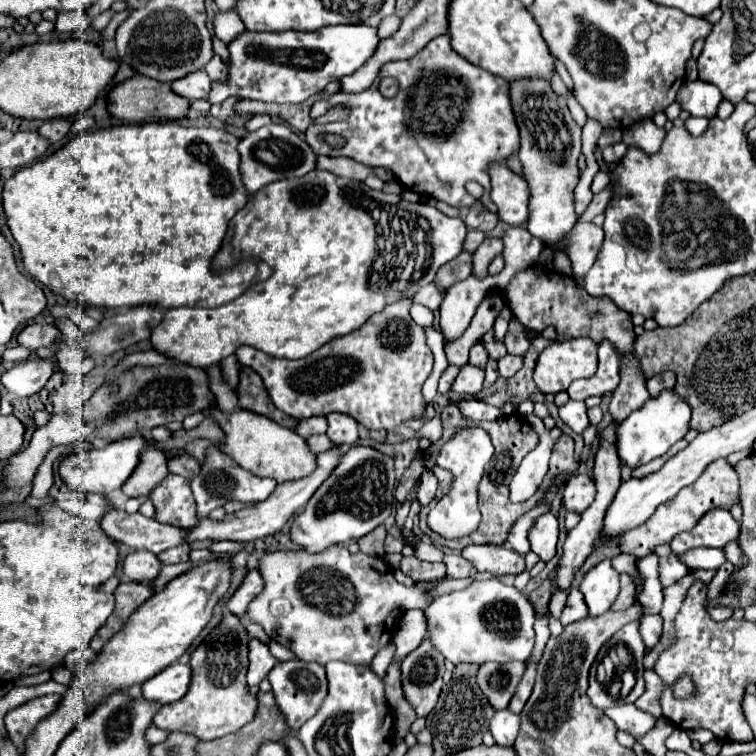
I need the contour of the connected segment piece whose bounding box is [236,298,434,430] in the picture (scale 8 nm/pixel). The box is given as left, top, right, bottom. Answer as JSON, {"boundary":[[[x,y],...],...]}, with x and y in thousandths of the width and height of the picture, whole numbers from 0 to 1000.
{"boundary":[[[545,394],[526,397],[524,402],[513,402],[508,413],[497,413],[497,418],[487,421],[487,426],[481,426],[471,439],[463,439],[460,444],[450,444],[450,450],[439,450],[439,455],[429,455],[423,466],[413,466],[413,471],[405,471],[402,476],[360,474],[328,458],[317,458],[312,463],[312,474],[323,484],[331,484],[347,497],[362,537],[381,550],[410,553],[410,550],[431,550],[437,545],[447,545],[447,548],[466,550],[474,561],[481,561],[487,569],[505,569],[519,561],[558,553],[563,542],[558,508],[571,492],[574,471],[563,455],[561,434],[542,421],[542,405],[545,405]]]}

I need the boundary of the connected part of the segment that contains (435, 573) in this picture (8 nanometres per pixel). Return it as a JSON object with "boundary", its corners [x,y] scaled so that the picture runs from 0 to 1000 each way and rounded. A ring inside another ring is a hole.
{"boundary":[[[534,737],[529,745],[529,754],[550,770],[577,767],[589,759],[589,747],[553,741],[550,737]]]}

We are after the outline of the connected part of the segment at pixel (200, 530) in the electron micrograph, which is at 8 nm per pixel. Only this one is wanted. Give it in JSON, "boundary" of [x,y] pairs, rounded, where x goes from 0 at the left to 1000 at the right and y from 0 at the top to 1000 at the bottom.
{"boundary":[[[439,593],[434,598],[426,598],[421,601],[421,619],[399,632],[399,635],[389,635],[389,638],[376,638],[376,640],[368,640],[365,648],[360,651],[360,656],[354,656],[354,661],[349,664],[341,664],[341,667],[333,667],[333,669],[325,669],[323,675],[317,677],[310,677],[310,680],[299,680],[296,688],[286,690],[286,688],[278,688],[278,685],[270,685],[270,688],[262,688],[262,693],[257,698],[249,698],[249,720],[259,717],[259,714],[280,714],[280,717],[291,717],[291,714],[307,714],[307,717],[333,717],[333,714],[341,714],[341,712],[349,712],[354,706],[365,706],[394,675],[402,672],[402,667],[410,661],[410,656],[418,651],[418,646],[439,627],[439,622],[447,616],[447,608],[450,608],[450,593]]]}

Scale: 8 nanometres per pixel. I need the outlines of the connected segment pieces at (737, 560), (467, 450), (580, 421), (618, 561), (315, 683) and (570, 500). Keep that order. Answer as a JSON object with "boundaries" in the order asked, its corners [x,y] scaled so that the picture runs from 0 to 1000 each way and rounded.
{"boundaries":[[[[966,717],[966,720],[958,725],[958,733],[960,733],[960,741],[968,743],[974,751],[979,751],[979,749],[984,749],[984,746],[989,743],[987,735],[979,730],[979,722],[976,722],[974,717]]],[[[619,566],[606,571],[598,582],[593,582],[579,603],[577,603],[577,616],[590,619],[601,627],[601,648],[608,648],[608,690],[614,696],[616,685],[622,685],[624,675],[630,675],[630,685],[635,685],[632,680],[632,638],[638,635],[640,627],[640,614],[646,614],[646,608],[653,601],[653,590],[648,585],[648,577],[638,569],[638,566]]],[[[754,529],[751,534],[738,540],[738,548],[746,561],[751,561],[765,574],[770,574],[778,563],[776,538],[771,530]]],[[[820,731],[817,735],[812,737],[808,743],[817,758],[829,758],[837,766],[841,765],[840,799],[847,799],[843,791],[845,783],[848,783],[852,776],[852,770],[845,766],[848,761],[843,750],[844,739],[833,733]]],[[[399,873],[370,876],[357,886],[354,899],[360,905],[360,915],[365,921],[365,929],[373,939],[373,944],[378,947],[378,955],[386,966],[394,966],[407,950],[413,950],[418,944],[418,939],[423,937],[423,931],[434,915],[429,881],[423,881],[418,876],[399,876]]],[[[757,627],[746,643],[746,669],[770,680],[786,661],[788,646],[778,627]]]]}

